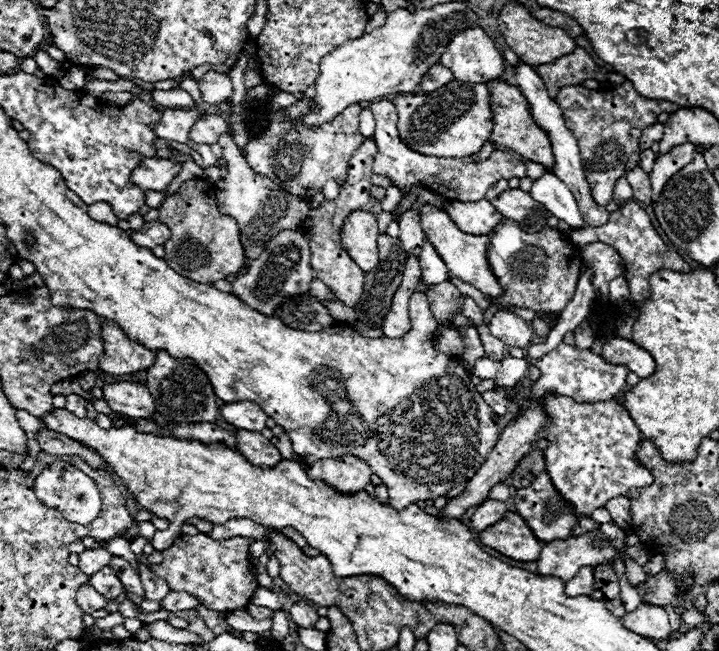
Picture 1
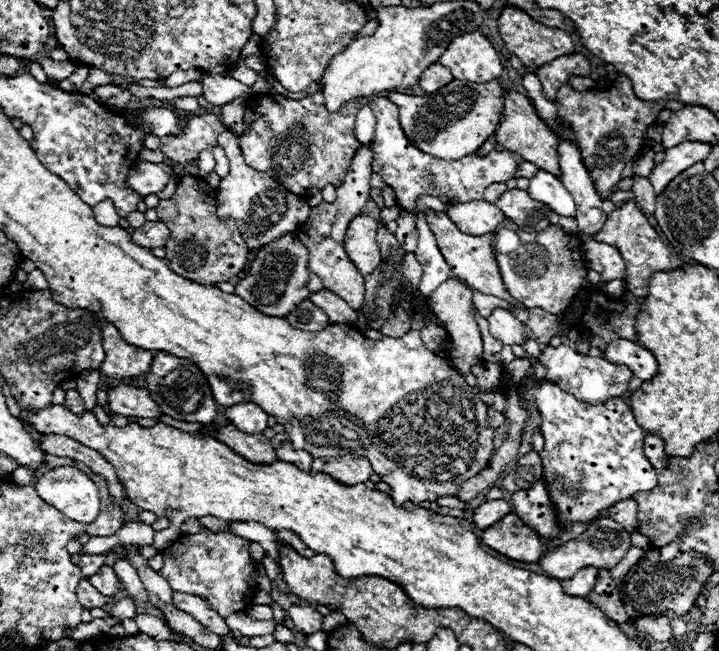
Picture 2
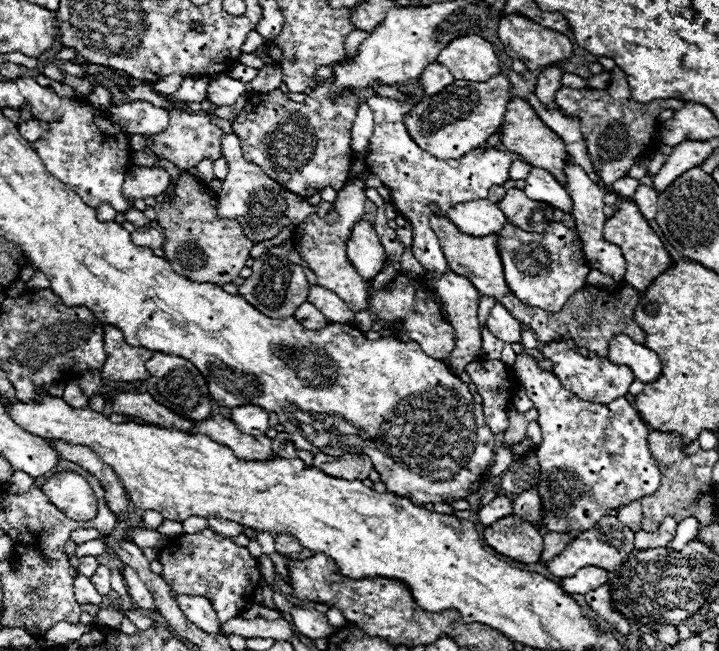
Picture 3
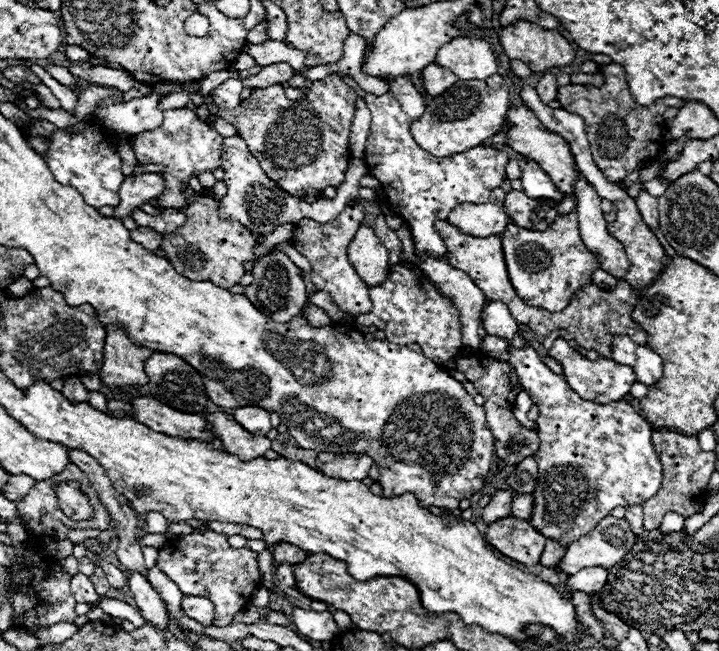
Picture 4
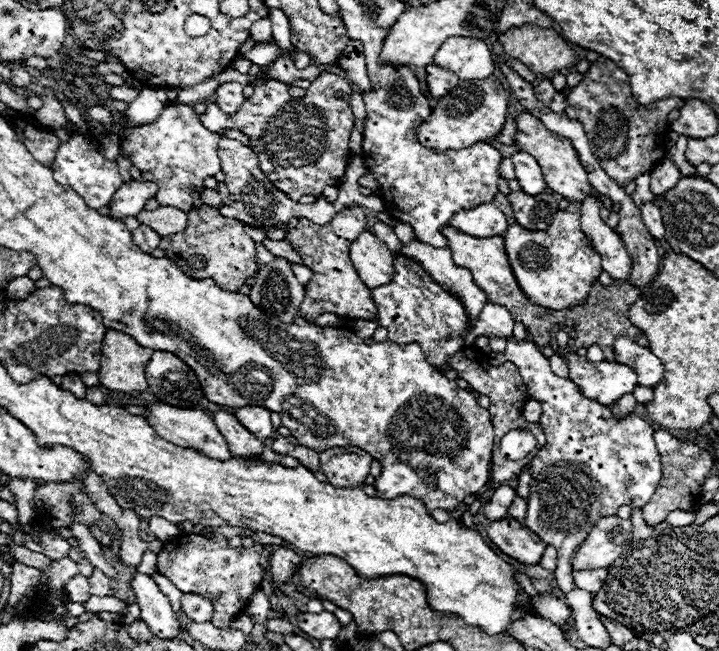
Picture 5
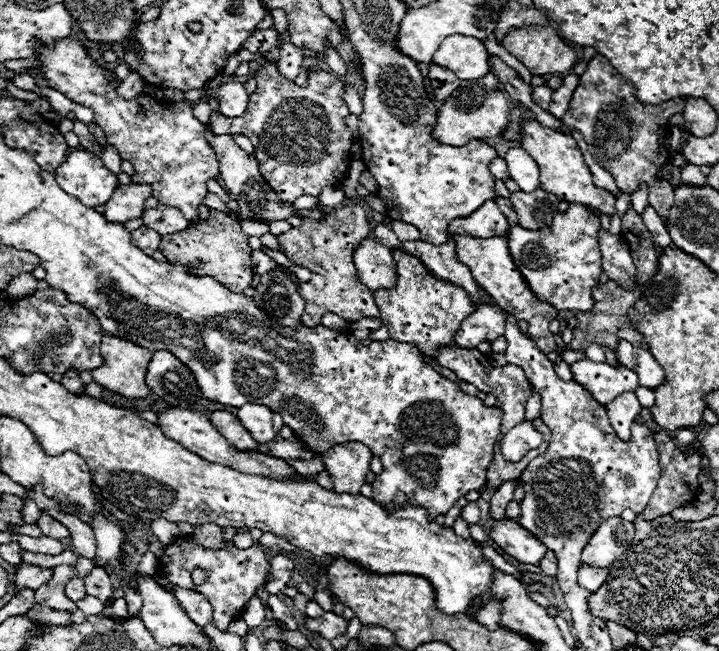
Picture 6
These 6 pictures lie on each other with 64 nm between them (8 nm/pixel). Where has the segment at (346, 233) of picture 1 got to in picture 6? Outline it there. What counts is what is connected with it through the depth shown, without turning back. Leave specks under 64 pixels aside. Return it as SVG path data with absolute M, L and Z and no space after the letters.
M372 238L362 242L362 246L358 246L358 250L354 252L354 262L360 282L370 290L376 292L396 286L398 274L392 252L380 242Z

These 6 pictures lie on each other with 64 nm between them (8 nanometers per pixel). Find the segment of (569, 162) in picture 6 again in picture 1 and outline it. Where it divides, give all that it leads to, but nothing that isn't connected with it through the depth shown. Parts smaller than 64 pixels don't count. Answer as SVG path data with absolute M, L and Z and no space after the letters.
M502 80L488 82L488 86L490 86L490 94L492 94L492 114L494 114L494 120L496 120L490 142L506 146L506 148L514 150L516 154L520 154L522 158L526 158L526 160L532 160L536 164L552 168L554 166L554 152L552 152L550 138L534 122L534 118L530 114L530 104L526 102L524 94L518 88L514 88L514 86L510 86Z

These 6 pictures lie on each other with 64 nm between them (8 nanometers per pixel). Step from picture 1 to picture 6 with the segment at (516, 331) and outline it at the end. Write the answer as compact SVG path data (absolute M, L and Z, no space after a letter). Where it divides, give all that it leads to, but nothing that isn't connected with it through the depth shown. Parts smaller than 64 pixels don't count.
M480 304L474 314L470 314L454 334L454 344L460 348L476 348L478 342L492 342L504 336L504 312L490 304Z

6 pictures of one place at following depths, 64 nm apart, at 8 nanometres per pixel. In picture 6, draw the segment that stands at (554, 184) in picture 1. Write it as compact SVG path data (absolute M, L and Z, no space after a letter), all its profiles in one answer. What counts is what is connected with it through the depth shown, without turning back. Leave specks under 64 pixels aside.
M510 148L504 156L510 178L520 186L522 192L534 192L540 188L540 170L534 158L524 148Z

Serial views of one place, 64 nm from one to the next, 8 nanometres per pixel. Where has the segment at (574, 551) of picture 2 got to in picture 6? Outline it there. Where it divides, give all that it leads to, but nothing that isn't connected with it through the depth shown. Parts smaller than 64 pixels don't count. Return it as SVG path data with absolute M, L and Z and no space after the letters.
M608 518L598 526L594 532L594 538L586 544L586 550L582 550L582 564L604 568L610 566L614 560L620 558L620 554L626 552L630 546L630 540L634 538L634 524L624 518Z

